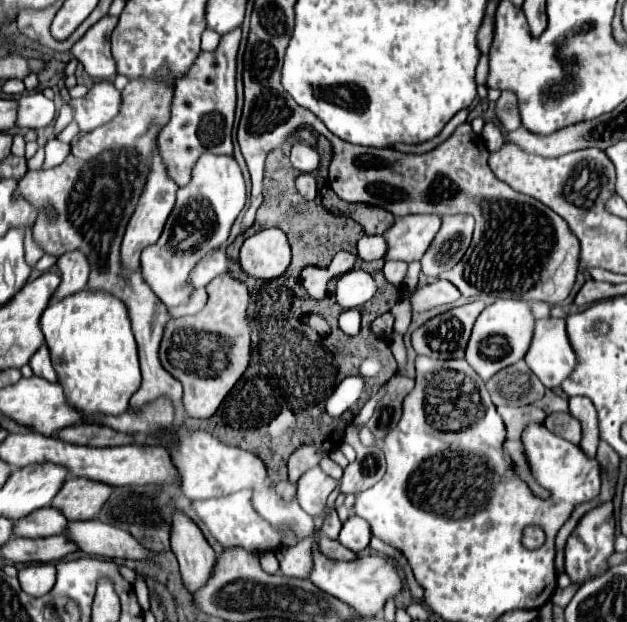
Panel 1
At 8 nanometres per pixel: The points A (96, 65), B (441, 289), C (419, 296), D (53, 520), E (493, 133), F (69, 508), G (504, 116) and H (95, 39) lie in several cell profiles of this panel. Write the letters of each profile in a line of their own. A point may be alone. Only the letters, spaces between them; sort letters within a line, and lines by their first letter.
A H
B C
D
E
F
G

